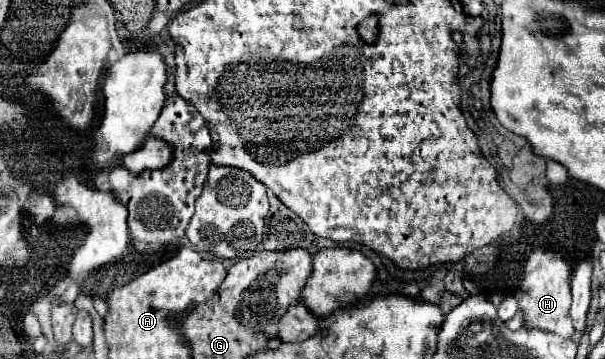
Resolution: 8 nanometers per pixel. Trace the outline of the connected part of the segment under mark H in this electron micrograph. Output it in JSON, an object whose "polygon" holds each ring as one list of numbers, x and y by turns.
{"polygon":[[540,248,528,256,524,266,524,278,520,282,520,292,516,294,518,310,522,312,526,328,554,332,562,338,570,338,574,334,574,326,570,318,570,304,572,304,570,274,572,274,572,268,564,260,564,256,560,256,554,250]]}

